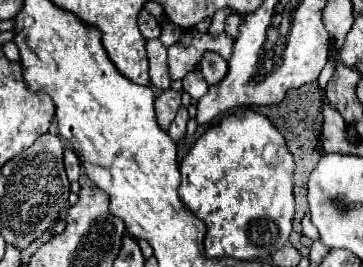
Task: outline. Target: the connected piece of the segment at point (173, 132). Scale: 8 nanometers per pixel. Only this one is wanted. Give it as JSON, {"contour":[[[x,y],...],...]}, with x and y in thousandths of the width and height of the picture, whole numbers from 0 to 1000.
{"contour":[[[496,397],[496,412],[490,412],[490,427],[485,427],[479,457],[474,457],[474,464],[468,464],[468,479],[463,479],[463,502],[468,502],[468,517],[474,517],[479,532],[490,532],[490,524],[507,509],[518,442],[523,442],[523,434],[518,434],[518,412],[512,412],[507,397]]]}

